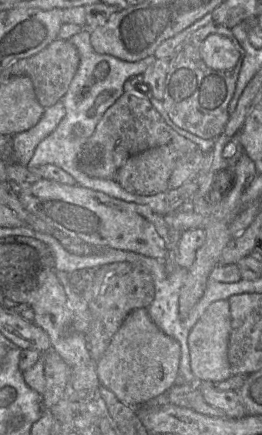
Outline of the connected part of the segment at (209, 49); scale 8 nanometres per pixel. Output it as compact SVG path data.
M210 34L203 41L200 54L204 63L214 70L230 70L239 59L232 40L220 34Z

